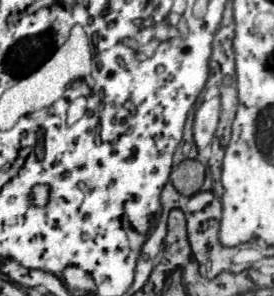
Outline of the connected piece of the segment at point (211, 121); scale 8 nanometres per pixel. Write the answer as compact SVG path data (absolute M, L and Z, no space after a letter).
M209 98L205 100L199 110L195 112L195 122L193 122L193 136L195 136L195 144L199 150L207 148L215 136L217 130L217 122L219 122L219 114L221 114L221 100Z

